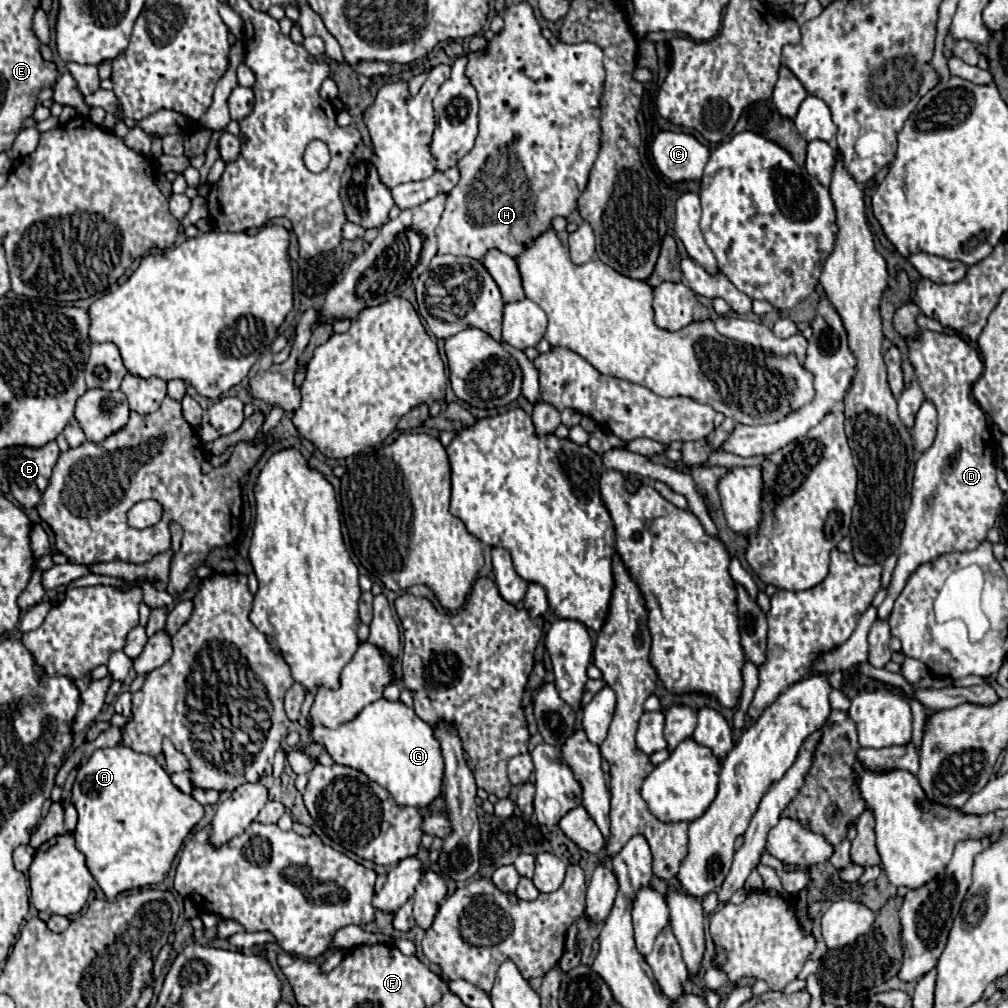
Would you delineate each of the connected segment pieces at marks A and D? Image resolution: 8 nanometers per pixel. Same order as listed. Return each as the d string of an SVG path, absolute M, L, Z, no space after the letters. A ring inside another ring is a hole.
M128 746L100 748L86 764L78 768L78 776L72 790L72 804L76 806L76 846L86 854L88 868L100 884L106 898L116 898L124 890L160 884L180 850L188 832L204 816L204 808L188 794L182 794L172 782L168 772L156 762L154 756L134 752Z
M924 330L918 340L908 338L908 348L920 388L938 410L938 434L934 444L916 462L912 506L902 530L898 564L888 586L888 596L878 608L878 618L890 616L896 596L920 564L952 550L974 550L986 540L986 532L994 526L1004 503L1004 494L996 484L992 434L982 408L972 396L972 384L984 368L978 350L960 336L932 330Z

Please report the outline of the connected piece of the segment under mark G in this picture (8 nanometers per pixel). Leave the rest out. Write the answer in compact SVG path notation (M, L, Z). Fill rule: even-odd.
M380 698L368 704L354 720L332 730L314 726L310 720L308 726L312 742L322 744L336 764L364 772L370 780L386 788L400 806L428 806L440 794L444 776L440 744L432 734L432 726L400 700L390 702Z

